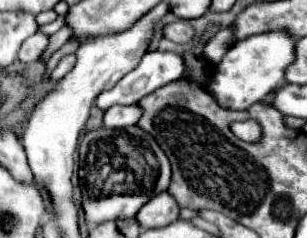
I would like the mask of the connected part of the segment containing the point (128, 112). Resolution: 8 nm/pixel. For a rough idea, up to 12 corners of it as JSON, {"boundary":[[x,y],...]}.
{"boundary":[[114,105],[104,113],[104,127],[130,127],[142,117],[138,105]]}

